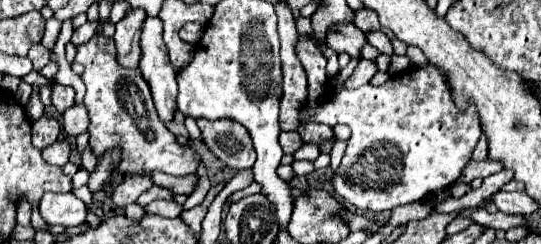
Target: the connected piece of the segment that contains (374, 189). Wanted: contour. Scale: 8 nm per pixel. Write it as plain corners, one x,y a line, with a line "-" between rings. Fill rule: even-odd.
434,64
408,68
400,74
390,76
382,86
364,84
356,90
342,88
328,102
318,104
316,108
308,108
302,114
302,120
324,122
328,126
350,126
352,136
348,140
344,158
332,176
332,186
336,194
342,196
346,202
350,202
358,210
370,212
388,212
396,206
416,202
438,190
450,188
470,162
482,134
476,108
468,106
466,110
460,110
456,106
450,82
446,82
446,74
442,74
442,70

